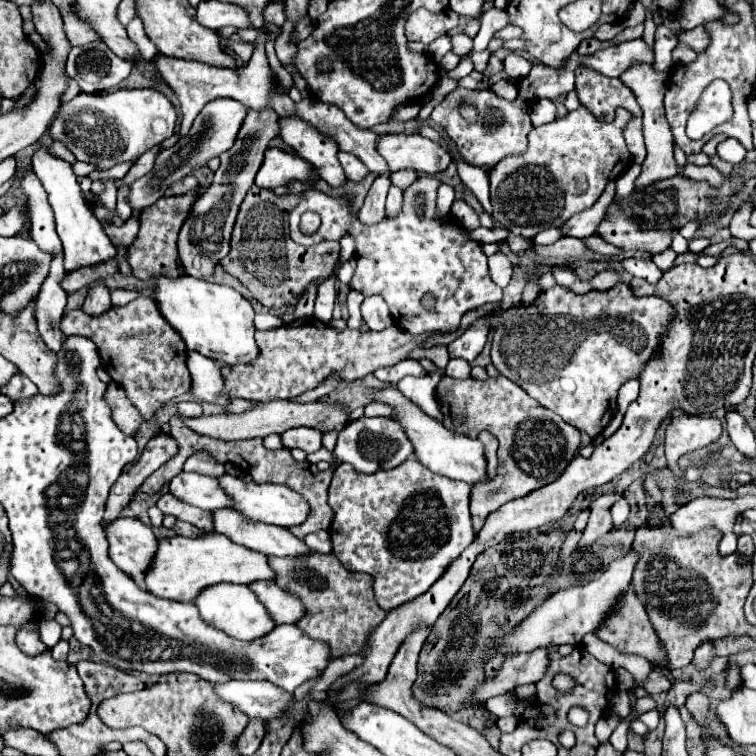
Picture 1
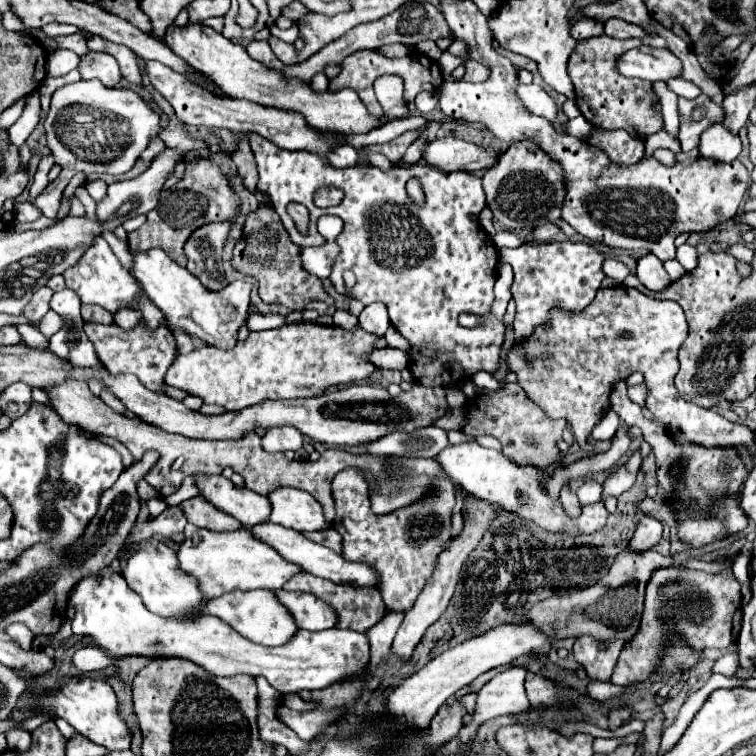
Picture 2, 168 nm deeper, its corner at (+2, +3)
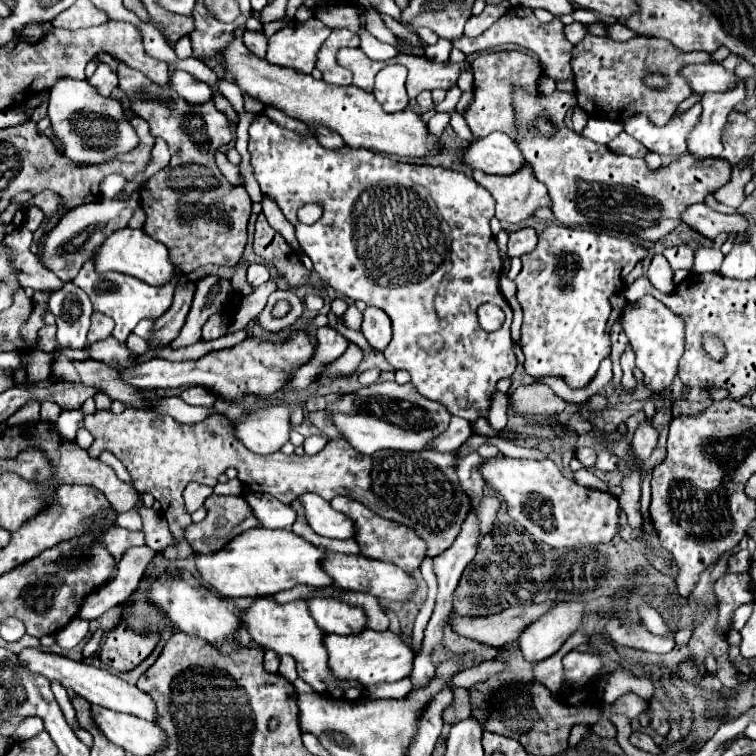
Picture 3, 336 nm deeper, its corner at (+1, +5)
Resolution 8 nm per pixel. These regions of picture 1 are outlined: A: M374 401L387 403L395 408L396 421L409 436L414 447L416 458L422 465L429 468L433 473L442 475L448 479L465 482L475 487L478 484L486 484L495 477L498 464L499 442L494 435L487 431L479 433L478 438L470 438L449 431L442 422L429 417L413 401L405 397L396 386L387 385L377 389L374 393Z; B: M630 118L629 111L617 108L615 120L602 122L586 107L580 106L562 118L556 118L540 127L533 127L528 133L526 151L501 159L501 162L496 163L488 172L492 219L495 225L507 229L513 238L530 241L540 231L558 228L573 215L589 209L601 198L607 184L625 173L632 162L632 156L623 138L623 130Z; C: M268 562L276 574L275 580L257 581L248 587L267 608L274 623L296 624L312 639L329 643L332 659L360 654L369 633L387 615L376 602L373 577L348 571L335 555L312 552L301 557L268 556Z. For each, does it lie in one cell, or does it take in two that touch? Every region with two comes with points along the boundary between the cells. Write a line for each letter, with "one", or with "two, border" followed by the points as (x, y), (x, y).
A: two, border (478, 438), (484, 449), (487, 478), (489, 480)
B: one
C: two, border (274, 580), (282, 589), (292, 593), (304, 604), (305, 614), (296, 624)

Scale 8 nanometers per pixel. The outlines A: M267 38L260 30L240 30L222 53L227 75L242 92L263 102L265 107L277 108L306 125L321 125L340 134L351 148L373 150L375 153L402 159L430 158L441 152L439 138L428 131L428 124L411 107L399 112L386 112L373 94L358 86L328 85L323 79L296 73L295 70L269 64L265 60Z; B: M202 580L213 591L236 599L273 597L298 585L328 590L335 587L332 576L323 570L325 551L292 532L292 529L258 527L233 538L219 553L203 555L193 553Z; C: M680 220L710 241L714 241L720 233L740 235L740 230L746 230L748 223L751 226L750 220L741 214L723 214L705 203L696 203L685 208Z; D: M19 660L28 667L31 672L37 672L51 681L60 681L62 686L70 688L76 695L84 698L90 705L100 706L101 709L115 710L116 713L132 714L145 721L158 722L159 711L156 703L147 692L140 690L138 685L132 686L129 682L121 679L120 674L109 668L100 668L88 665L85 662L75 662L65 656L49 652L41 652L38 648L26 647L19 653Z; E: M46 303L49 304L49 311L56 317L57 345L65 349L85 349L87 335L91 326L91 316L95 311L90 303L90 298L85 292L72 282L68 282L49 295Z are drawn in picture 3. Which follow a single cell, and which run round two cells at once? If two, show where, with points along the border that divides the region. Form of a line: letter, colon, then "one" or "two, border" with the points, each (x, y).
A: two, border (239, 35), (240, 40), (246, 47), (264, 59)
B: one
C: one
D: one
E: one

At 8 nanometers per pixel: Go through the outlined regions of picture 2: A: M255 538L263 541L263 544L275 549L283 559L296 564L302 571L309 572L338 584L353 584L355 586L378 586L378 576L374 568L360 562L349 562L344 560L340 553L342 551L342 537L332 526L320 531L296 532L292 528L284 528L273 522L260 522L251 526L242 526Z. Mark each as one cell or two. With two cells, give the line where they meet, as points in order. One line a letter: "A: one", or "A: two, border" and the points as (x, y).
A: two, border (303, 535), (321, 544), (339, 554)

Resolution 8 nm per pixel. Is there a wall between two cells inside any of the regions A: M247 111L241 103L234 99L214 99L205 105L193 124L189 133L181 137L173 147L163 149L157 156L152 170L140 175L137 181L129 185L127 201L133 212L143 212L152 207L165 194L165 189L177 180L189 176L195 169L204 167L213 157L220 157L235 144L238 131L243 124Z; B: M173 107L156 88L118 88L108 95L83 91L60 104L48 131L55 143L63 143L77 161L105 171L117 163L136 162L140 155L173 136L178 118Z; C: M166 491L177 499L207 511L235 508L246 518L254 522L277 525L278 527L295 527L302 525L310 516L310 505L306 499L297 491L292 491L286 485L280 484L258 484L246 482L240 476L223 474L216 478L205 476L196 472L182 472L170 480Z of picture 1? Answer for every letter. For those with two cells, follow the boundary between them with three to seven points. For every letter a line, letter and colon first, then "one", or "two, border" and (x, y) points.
A: one
B: one
C: two, border (218, 478), (217, 481), (232, 500), (234, 507)

